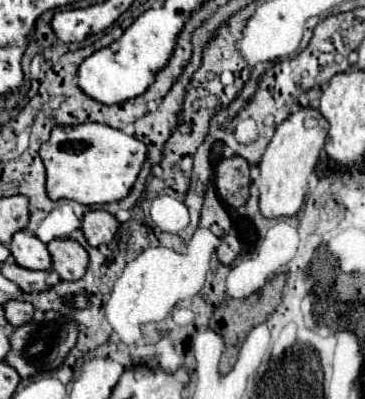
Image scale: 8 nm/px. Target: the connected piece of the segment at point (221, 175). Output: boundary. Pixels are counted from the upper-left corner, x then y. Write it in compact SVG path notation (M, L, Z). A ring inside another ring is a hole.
M228 157L222 159L216 167L216 191L220 199L238 209L240 205L246 203L250 195L250 171L248 171L248 161L244 157Z

